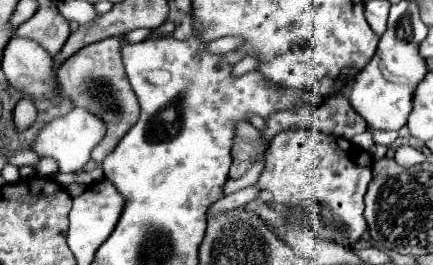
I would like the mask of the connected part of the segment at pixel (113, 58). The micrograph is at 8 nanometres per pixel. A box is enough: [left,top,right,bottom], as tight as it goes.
[56,36,140,164]

